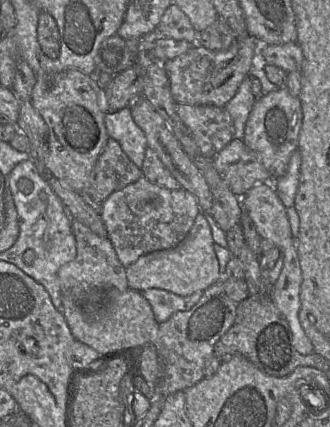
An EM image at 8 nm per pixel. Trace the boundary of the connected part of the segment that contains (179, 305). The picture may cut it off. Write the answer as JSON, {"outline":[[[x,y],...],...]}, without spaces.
{"outline":[[[150,288],[140,292],[150,303],[158,323],[167,321],[178,311],[190,310],[203,294],[203,291],[196,291],[191,295],[180,296],[160,288]]]}

